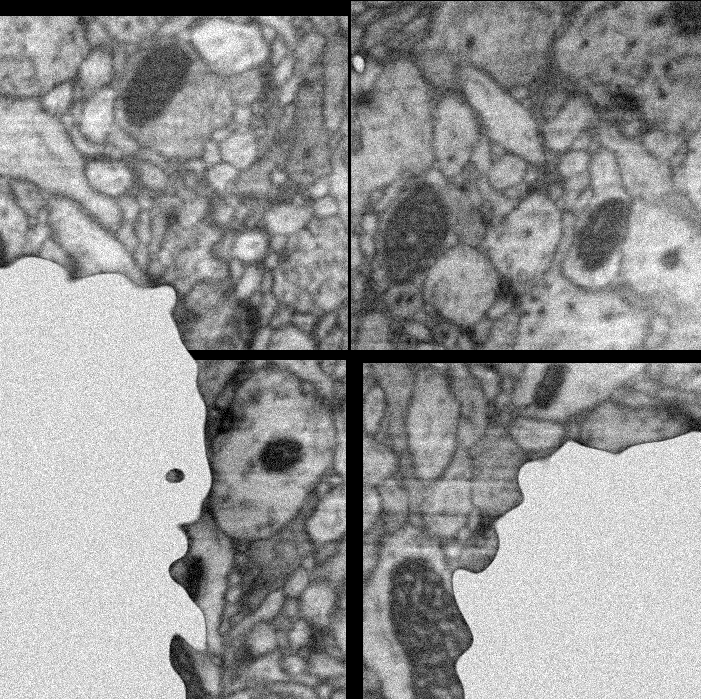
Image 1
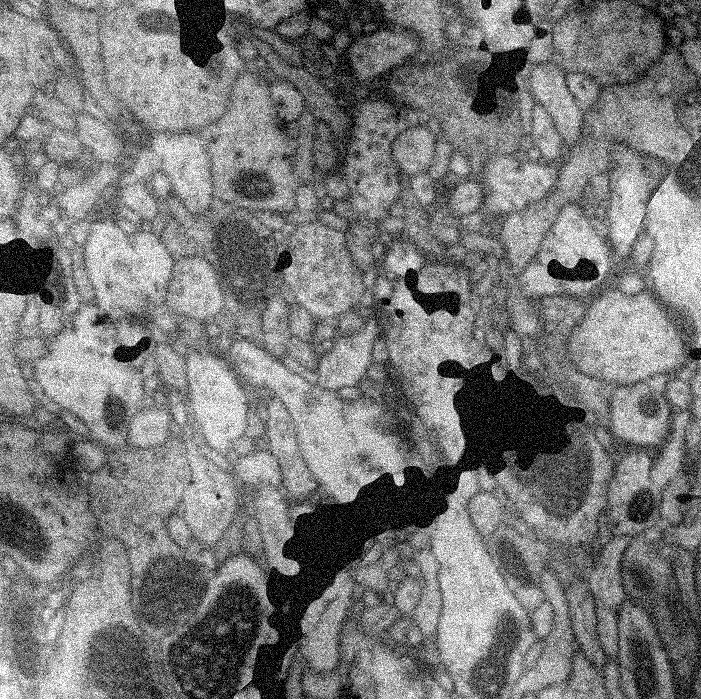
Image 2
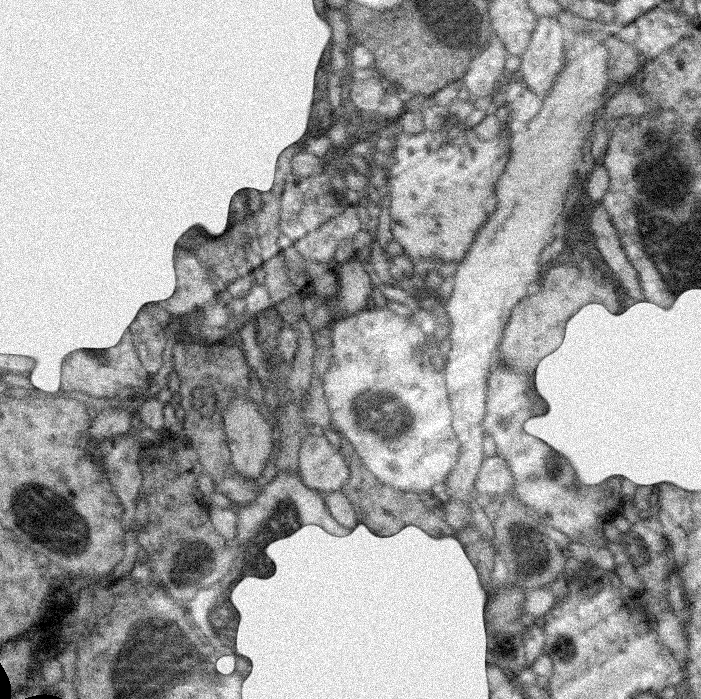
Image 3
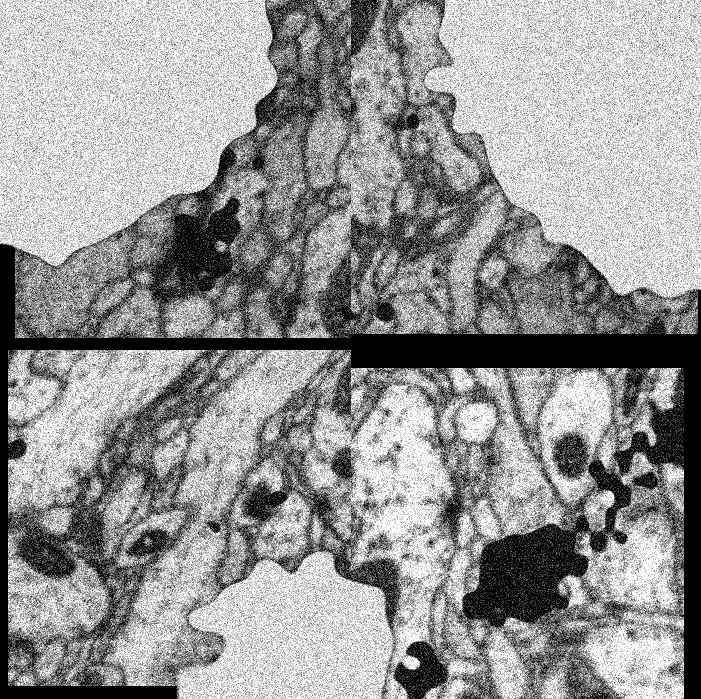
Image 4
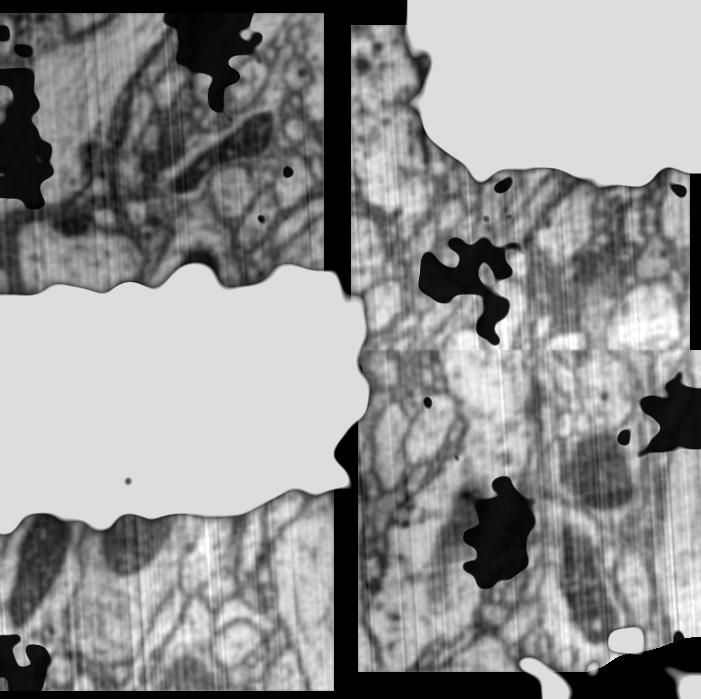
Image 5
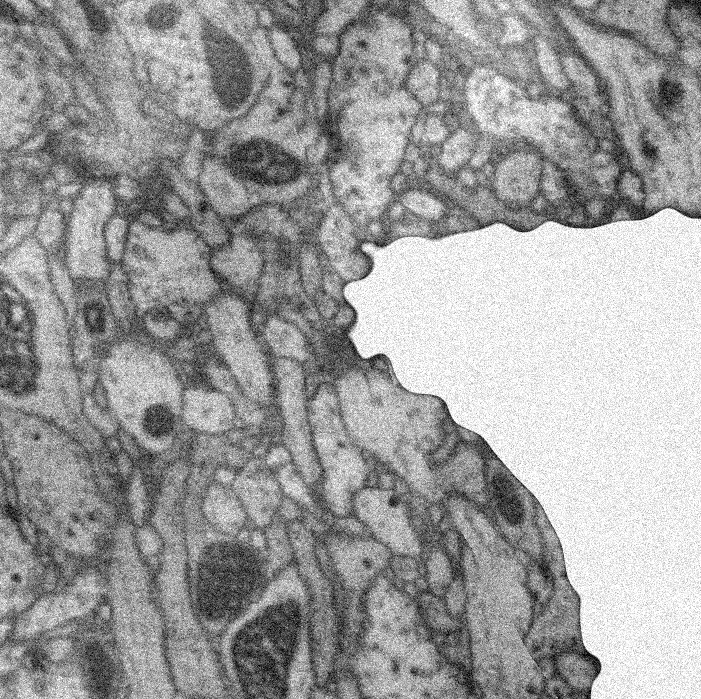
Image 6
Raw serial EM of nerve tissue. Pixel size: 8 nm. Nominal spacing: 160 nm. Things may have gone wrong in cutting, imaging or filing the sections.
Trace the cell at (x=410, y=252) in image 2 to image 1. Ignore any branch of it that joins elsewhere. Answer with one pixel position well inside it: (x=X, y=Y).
(x=251, y=247)

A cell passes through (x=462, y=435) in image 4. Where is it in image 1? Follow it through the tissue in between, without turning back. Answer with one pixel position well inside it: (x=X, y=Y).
(x=530, y=435)

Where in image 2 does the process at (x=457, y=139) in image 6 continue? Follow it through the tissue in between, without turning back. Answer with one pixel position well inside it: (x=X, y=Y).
(x=467, y=197)

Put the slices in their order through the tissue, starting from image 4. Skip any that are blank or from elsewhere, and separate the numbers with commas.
4, 5, 6, 2, 1, 3

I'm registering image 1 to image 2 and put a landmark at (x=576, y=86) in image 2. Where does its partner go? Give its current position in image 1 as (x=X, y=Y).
(x=67, y=83)

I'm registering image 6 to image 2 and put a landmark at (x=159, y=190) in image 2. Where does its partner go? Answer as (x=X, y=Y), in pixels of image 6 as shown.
(x=188, y=180)

